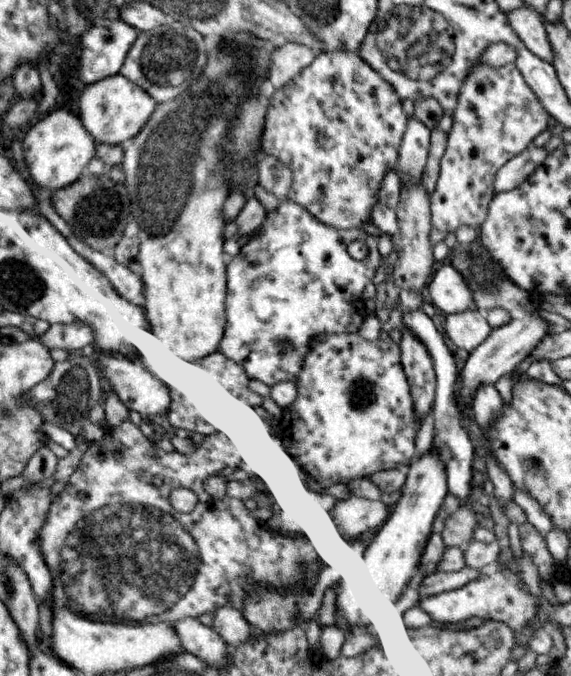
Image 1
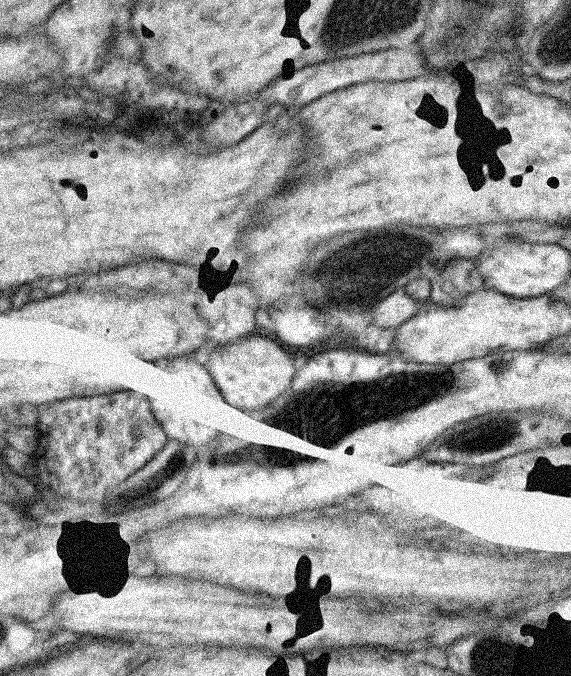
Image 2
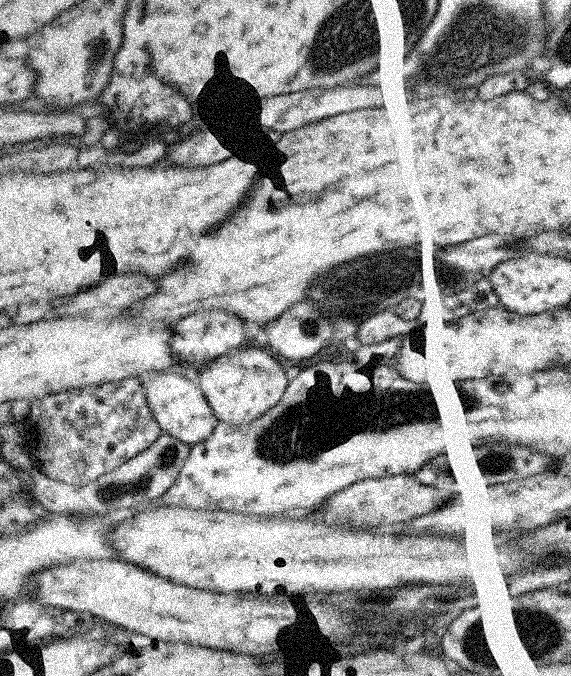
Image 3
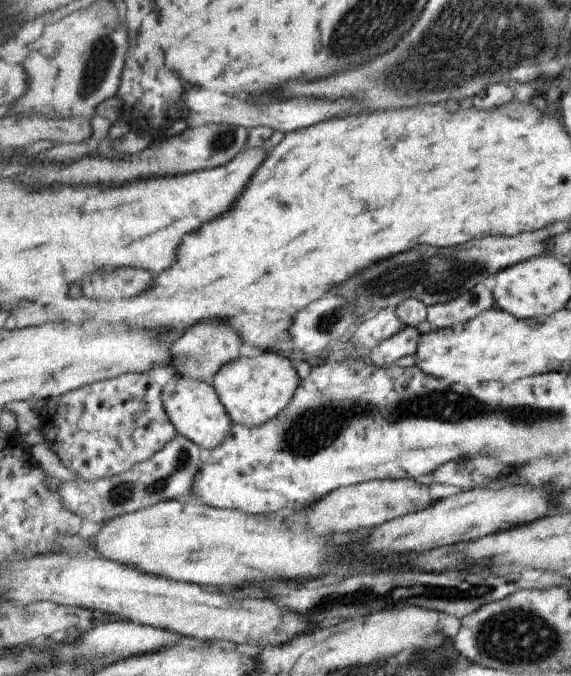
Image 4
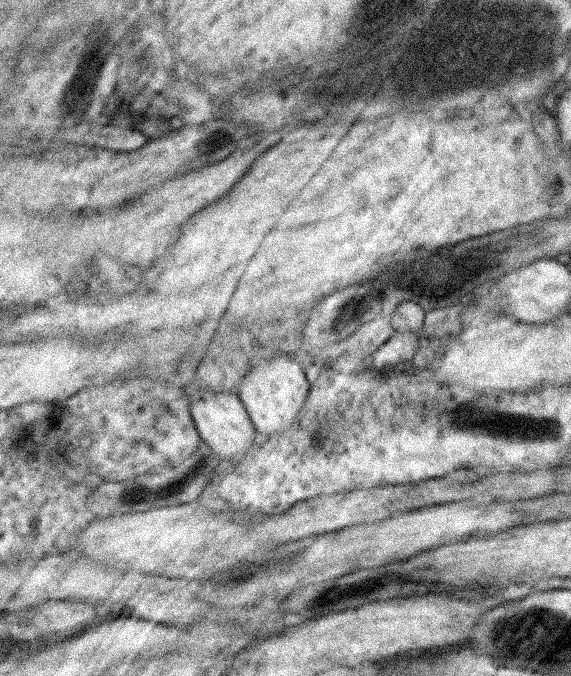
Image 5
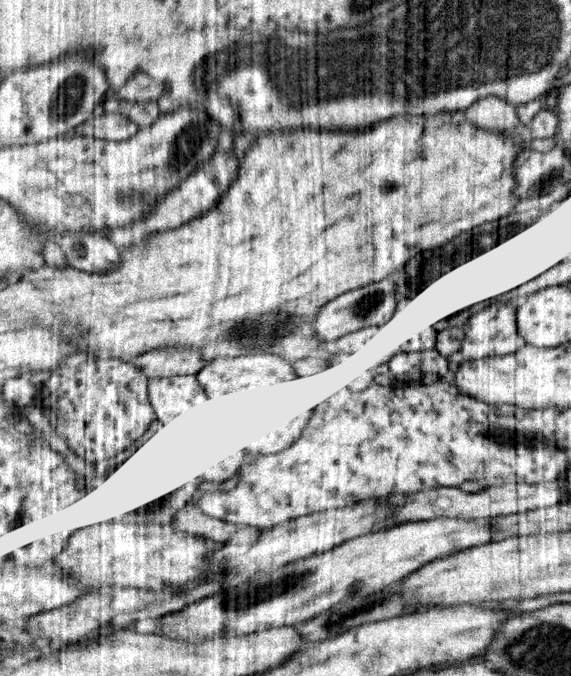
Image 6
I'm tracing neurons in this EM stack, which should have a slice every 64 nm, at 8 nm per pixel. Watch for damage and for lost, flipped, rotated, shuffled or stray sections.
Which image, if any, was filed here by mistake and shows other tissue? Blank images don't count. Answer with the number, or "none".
1

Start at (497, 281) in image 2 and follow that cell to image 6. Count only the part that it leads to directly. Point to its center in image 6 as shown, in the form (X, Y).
(555, 317)

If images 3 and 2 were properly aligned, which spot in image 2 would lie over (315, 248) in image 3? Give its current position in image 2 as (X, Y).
(324, 228)

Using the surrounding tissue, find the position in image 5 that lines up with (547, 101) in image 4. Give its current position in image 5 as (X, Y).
(541, 106)

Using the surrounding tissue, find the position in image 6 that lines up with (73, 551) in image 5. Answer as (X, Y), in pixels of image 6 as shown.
(69, 557)

